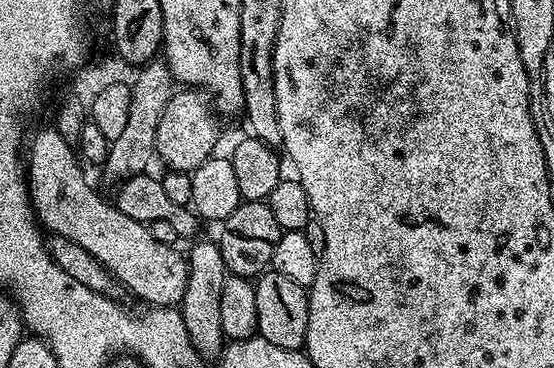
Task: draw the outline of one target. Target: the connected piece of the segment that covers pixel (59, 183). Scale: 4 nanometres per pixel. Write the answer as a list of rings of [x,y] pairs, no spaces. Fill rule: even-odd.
[[[56,129],[37,131],[31,139],[32,135],[27,143],[29,200],[42,228],[87,249],[126,292],[138,295],[145,305],[177,307],[187,289],[186,256],[182,252],[180,255],[174,244],[155,241],[146,224],[127,217],[112,202],[101,199],[100,193],[85,180],[86,168],[79,162],[78,152],[59,137]]]

